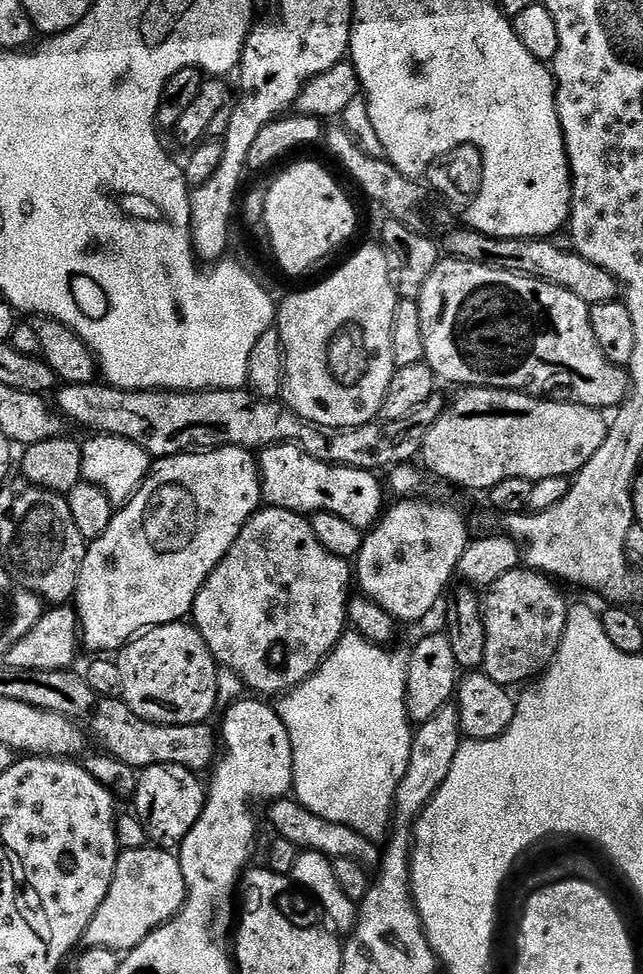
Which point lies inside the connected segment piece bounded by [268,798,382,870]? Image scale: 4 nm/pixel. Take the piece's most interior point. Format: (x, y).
(291, 821)

